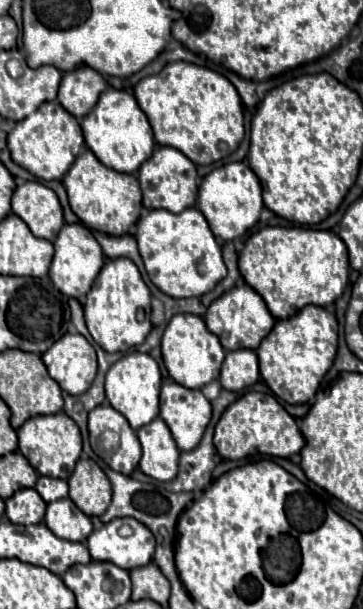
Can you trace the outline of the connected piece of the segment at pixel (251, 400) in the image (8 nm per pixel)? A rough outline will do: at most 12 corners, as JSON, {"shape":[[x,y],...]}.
{"shape":[[246,392],[216,424],[224,460],[288,458],[296,420],[274,396]]}

